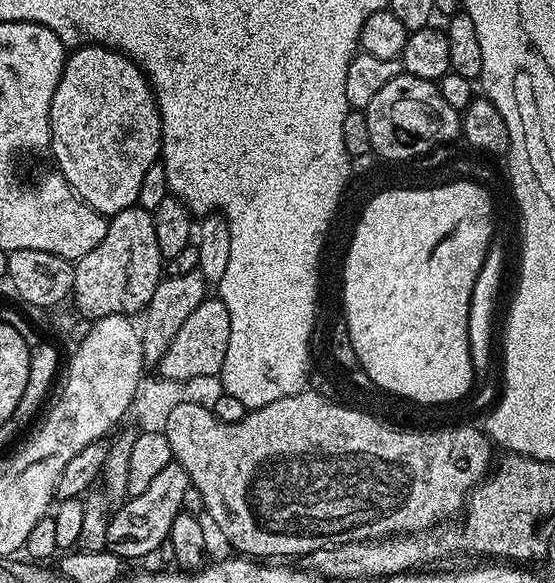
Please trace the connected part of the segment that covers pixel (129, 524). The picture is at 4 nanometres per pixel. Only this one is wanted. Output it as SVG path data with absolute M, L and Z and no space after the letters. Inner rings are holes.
M170 463L152 479L142 494L129 496L111 513L106 530L107 549L131 562L139 556L148 556L159 544L163 545L170 534L174 518L182 511L182 498L189 486L186 470L178 463Z

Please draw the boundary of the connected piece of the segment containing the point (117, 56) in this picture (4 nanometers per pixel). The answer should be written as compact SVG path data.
M90 44L75 49L65 59L58 90L54 90L54 102L50 102L50 130L50 153L56 159L55 167L60 175L66 178L80 199L106 218L136 204L146 170L161 159L160 111L156 96L141 68L115 48Z

